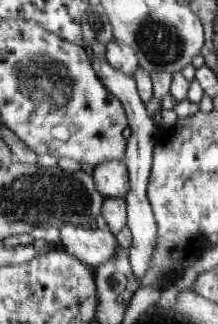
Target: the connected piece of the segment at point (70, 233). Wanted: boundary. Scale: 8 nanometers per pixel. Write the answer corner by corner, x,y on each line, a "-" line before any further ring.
77,223
59,228
58,246
90,265
102,265
117,255
119,244
108,227
96,224
84,229

